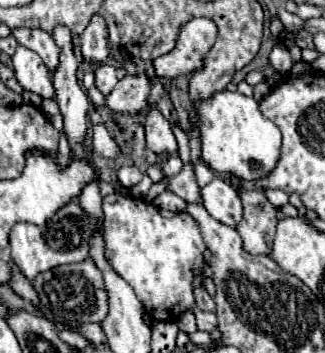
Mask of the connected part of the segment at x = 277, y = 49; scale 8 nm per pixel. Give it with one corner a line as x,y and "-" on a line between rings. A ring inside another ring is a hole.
277,43
269,55
271,65
279,71
279,73
289,73
293,67
293,59
289,55
289,49
283,43

